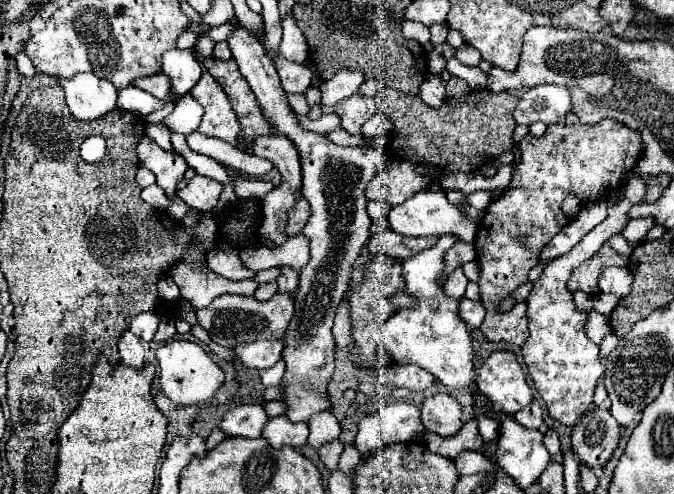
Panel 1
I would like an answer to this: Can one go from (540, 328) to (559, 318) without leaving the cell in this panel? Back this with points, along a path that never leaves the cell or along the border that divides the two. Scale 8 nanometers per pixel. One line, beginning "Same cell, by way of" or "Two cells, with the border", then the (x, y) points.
Same cell, by way of (544, 316)

